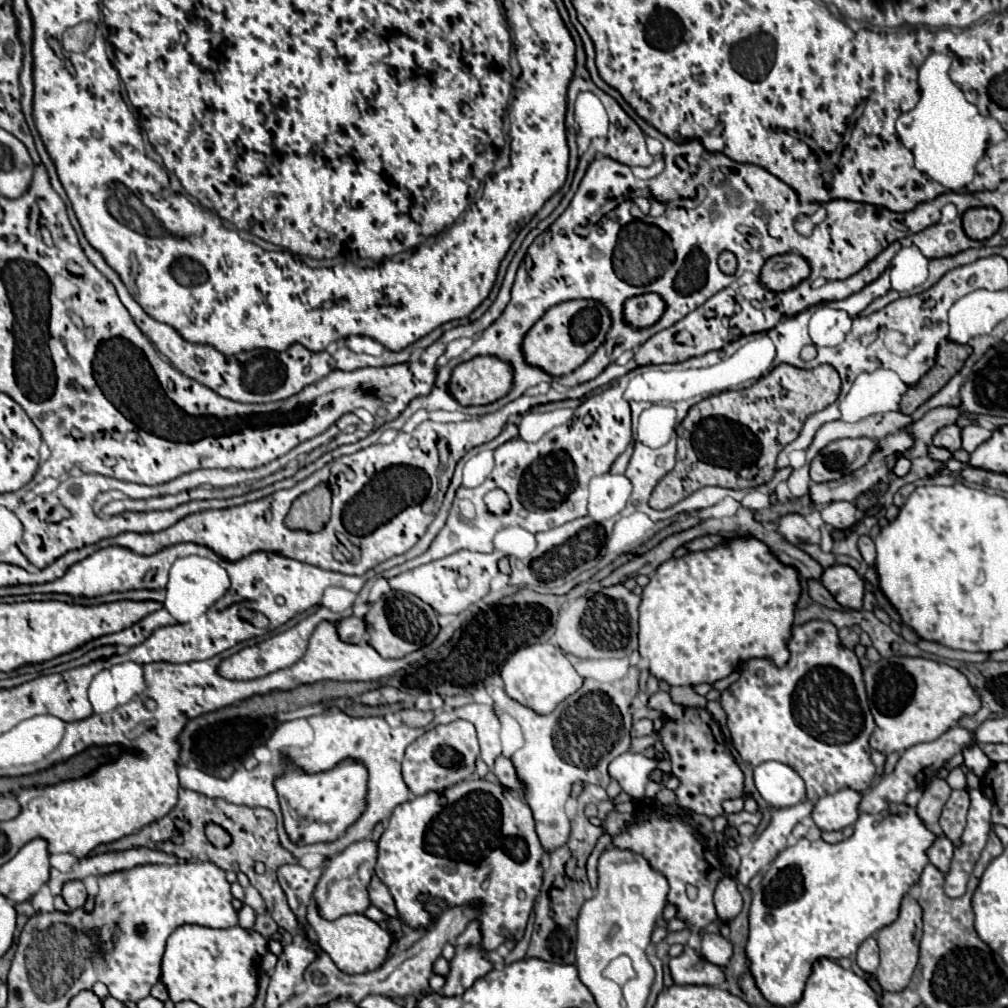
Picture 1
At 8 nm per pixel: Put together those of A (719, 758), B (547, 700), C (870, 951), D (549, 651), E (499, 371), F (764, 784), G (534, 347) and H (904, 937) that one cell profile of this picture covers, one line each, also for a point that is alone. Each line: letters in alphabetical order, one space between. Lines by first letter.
A
B D
C
E
F
G
H

